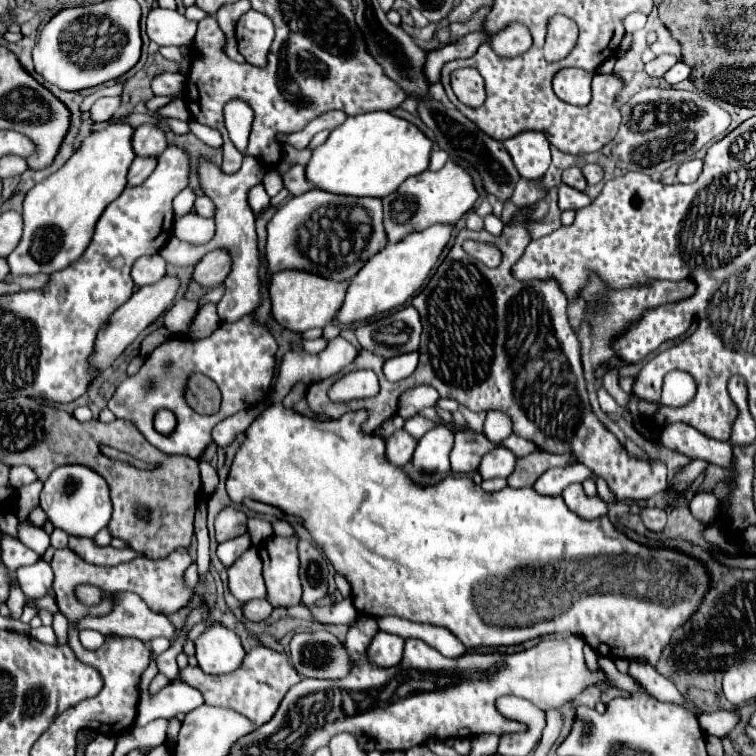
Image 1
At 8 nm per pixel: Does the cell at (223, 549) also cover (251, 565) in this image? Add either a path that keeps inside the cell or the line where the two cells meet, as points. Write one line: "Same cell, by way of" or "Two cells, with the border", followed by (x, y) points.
Two cells, with the border (228, 570), (242, 556), (242, 553), (244, 553), (244, 551), (246, 551), (248, 547), (251, 547), (251, 545)

